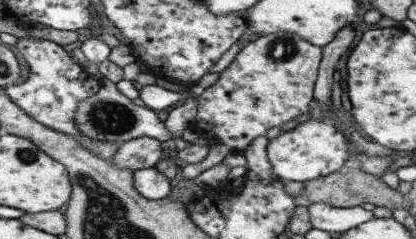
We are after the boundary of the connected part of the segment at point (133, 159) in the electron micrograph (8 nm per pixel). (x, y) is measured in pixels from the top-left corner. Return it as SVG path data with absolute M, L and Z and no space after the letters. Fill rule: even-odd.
M137 137L125 141L110 157L110 164L117 169L145 169L153 168L159 161L162 149L160 143L152 137Z

